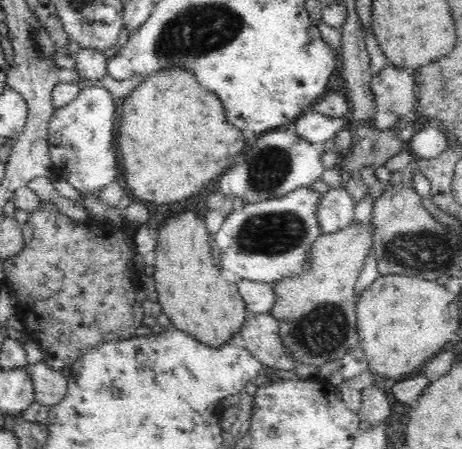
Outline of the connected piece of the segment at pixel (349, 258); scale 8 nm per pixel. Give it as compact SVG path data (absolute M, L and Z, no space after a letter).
M352 222L339 232L322 234L312 244L307 269L299 275L287 276L275 282L275 303L269 312L276 317L284 348L294 361L316 366L320 370L330 362L342 358L348 350L359 346L359 336L356 332L356 306L350 306L352 304L350 300L356 298L354 284L359 279L365 258L374 250L372 233L373 224L366 228Z

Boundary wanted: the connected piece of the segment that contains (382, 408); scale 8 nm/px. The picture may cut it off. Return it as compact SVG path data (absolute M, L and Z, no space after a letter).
M381 385L366 386L361 390L362 404L359 417L369 426L376 426L390 416L390 395Z

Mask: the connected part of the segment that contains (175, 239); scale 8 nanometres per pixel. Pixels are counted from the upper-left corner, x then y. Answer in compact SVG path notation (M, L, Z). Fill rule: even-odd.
M194 210L180 212L178 216L168 219L160 226L150 259L155 266L153 278L158 302L174 328L187 332L212 348L220 348L232 338L232 334L241 330L247 320L244 313L247 308L236 283L228 281L221 273L221 267L212 261L209 236L205 220L201 220Z

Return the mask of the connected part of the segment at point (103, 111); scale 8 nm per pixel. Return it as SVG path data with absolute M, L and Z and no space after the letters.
M102 86L84 88L80 95L63 108L55 110L49 125L49 154L53 161L55 177L65 178L80 194L89 196L98 194L104 186L112 184L120 176L120 164L114 144L114 122L116 118L115 100L112 94Z

